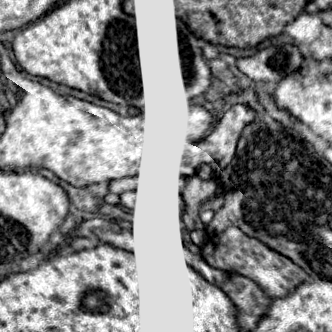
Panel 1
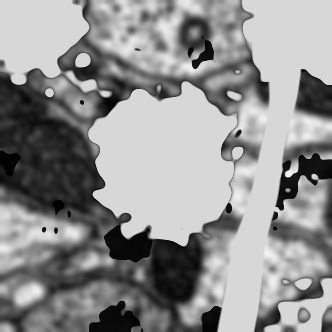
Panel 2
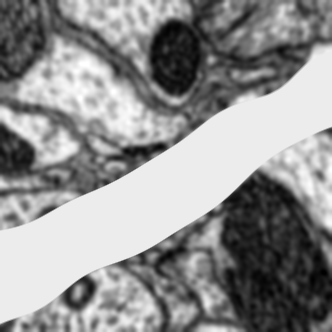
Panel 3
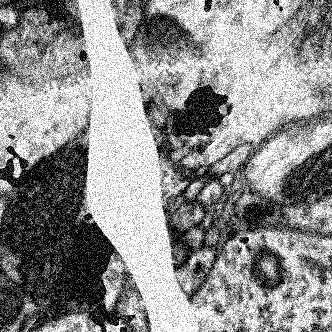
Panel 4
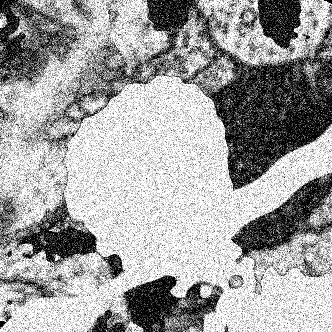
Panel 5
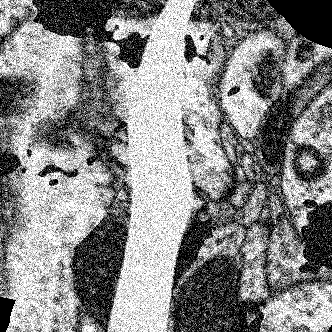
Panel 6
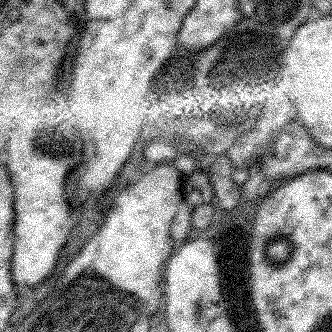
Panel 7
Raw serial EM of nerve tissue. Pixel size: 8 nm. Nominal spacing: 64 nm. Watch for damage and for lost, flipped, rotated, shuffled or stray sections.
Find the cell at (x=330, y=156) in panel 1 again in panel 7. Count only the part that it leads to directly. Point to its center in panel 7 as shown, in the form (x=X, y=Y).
(x=216, y=11)

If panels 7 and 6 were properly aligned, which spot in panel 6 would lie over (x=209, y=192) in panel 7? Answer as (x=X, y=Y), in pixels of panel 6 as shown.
(x=249, y=186)

